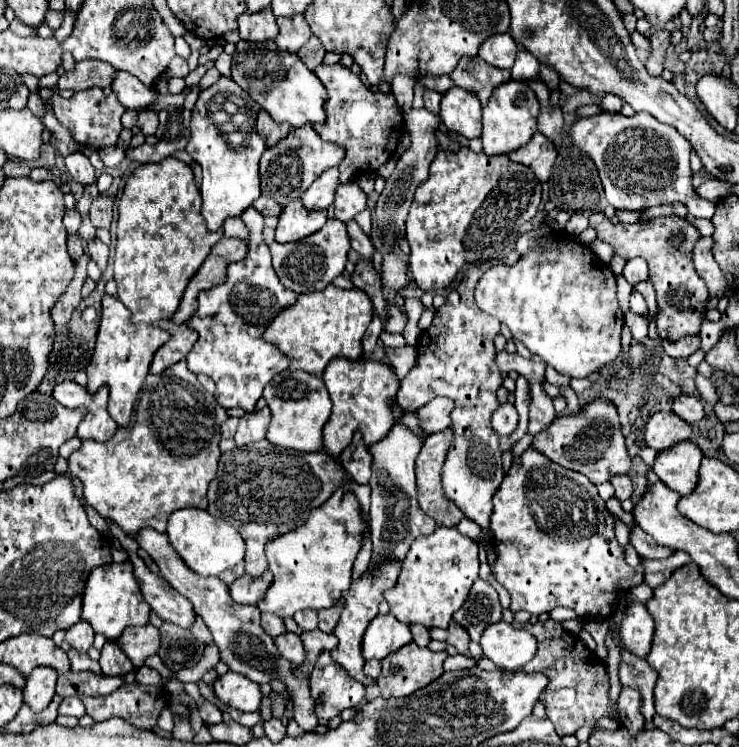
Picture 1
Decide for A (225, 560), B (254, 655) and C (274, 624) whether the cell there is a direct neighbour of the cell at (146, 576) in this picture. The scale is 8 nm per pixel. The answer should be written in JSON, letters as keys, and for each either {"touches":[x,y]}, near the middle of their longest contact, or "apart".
{"A":"apart","B":{"touches":[179,592]},"C":"apart"}

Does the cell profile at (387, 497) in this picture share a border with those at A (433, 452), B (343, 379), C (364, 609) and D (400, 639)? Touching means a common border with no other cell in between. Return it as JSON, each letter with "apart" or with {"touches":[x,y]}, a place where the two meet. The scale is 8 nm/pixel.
{"A":{"touches":[417,490]},"B":{"touches":[384,436]},"C":{"touches":[390,556]},"D":"apart"}

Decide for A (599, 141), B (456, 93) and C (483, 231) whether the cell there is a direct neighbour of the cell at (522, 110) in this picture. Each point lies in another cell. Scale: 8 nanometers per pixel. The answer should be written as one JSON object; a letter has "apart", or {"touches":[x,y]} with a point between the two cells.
{"A":"apart","B":{"touches":[481,121]},"C":{"touches":[494,154]}}

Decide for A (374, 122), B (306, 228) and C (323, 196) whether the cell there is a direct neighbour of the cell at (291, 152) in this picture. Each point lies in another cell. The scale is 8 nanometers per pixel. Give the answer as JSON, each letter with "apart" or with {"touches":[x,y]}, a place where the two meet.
{"A":{"touches":[330,141]},"B":{"touches":[291,201]},"C":{"touches":[316,178]}}

